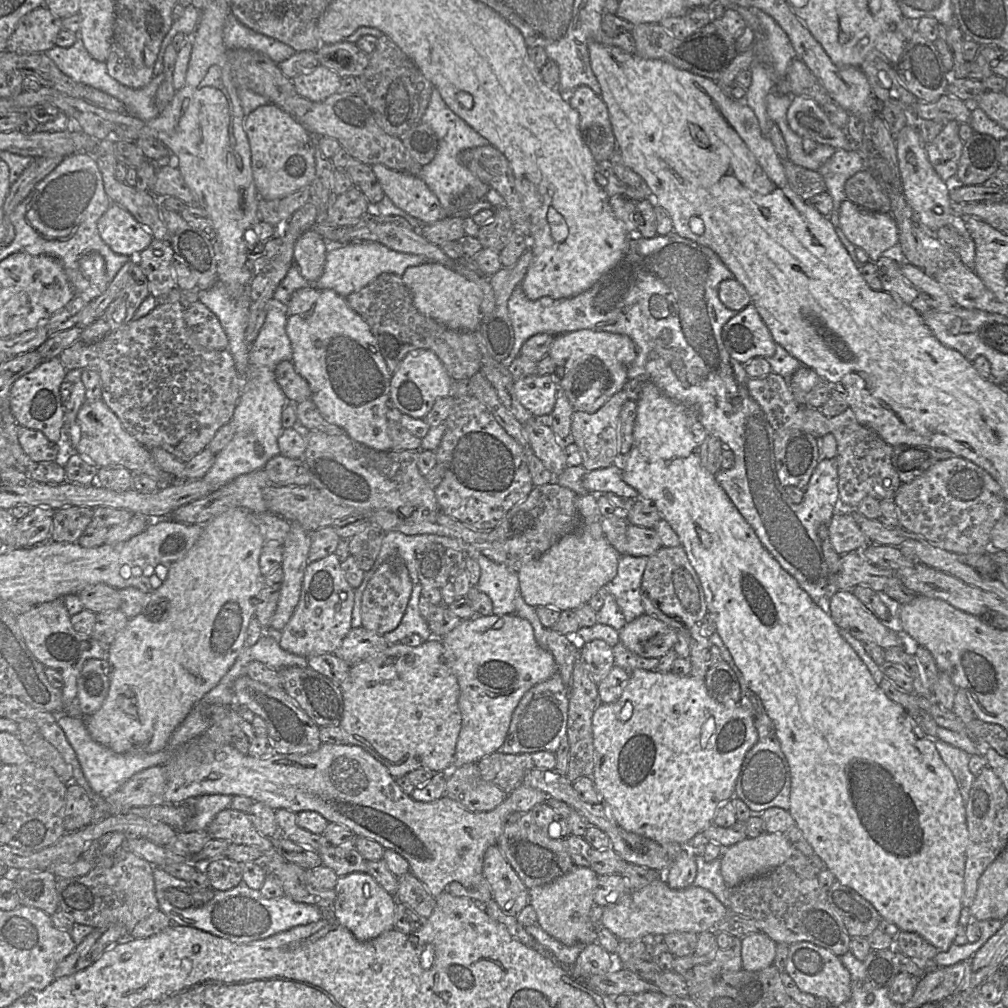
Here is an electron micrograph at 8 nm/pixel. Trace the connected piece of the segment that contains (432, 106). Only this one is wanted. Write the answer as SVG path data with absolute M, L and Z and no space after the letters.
M433 88L429 104L420 120L423 124L429 126L436 135L438 148L431 162L421 167L417 177L419 177L428 188L439 199L441 207L444 211L444 217L453 217L453 200L461 195L465 190L469 190L474 194L476 199L485 199L485 195L490 187L480 181L471 171L458 161L458 154L469 148L489 145L489 141L477 133L463 119L457 116L443 101L439 91Z

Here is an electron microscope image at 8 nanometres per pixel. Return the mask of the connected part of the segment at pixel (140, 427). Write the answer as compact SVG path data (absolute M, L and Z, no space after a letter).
M159 302L157 307L148 315L138 320L133 319L119 329L110 331L98 342L85 344L81 341L77 341L73 343L62 351L59 358L67 371L74 369L93 369L100 374L102 382L101 399L116 414L123 428L139 443L149 450L155 447L162 448L180 461L186 463L203 451L209 445L217 431L231 421L240 398L240 376L237 373L233 356L228 349L208 350L192 338L192 334L190 334L186 325L184 315L185 307L180 302Z

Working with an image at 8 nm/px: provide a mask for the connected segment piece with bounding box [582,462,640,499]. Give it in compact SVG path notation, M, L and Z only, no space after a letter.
M620 462L609 467L587 471L582 478L582 485L597 497L606 492L627 498L640 497L633 487L624 482Z

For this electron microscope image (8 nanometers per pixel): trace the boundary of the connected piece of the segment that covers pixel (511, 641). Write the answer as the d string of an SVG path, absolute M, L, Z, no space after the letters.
M514 613L477 615L463 619L441 639L444 648L442 661L455 675L460 689L458 705L462 714L462 725L452 763L452 768L459 768L495 753L505 741L512 714L523 695L534 685L549 679L558 669L552 653L536 642L531 623Z

